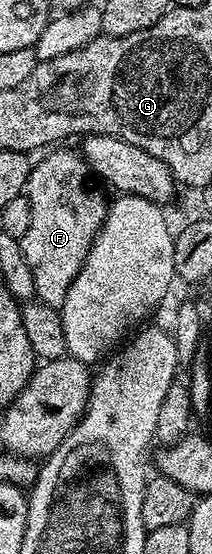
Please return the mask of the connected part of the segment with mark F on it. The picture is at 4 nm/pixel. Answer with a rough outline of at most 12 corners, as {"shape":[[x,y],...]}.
{"shape":[[80,152],[29,170],[19,238],[36,300],[60,310],[107,212]]}

